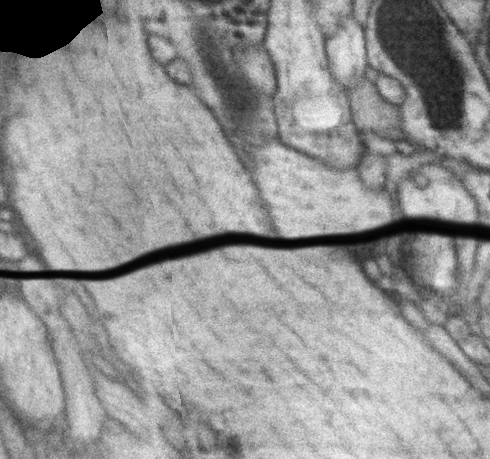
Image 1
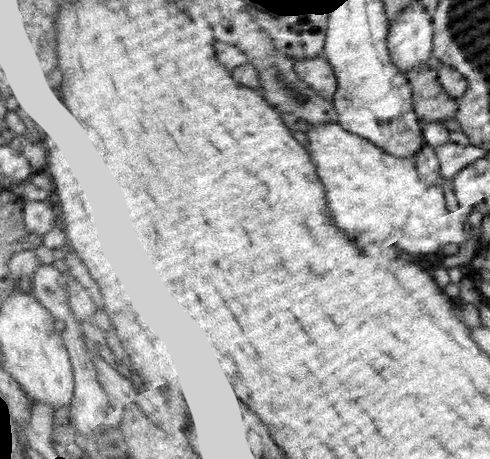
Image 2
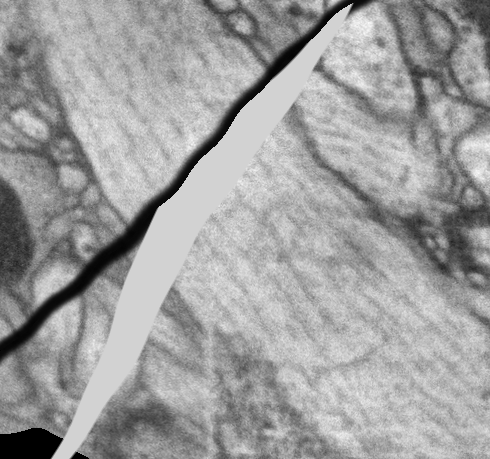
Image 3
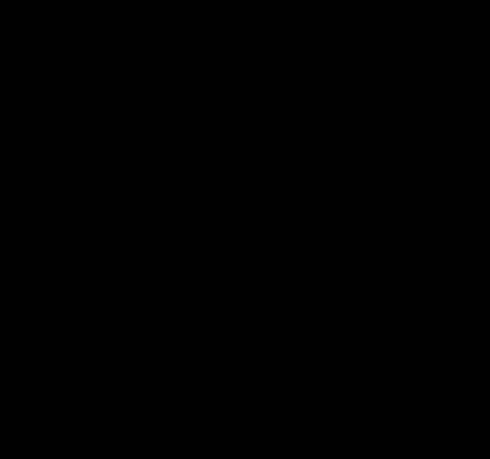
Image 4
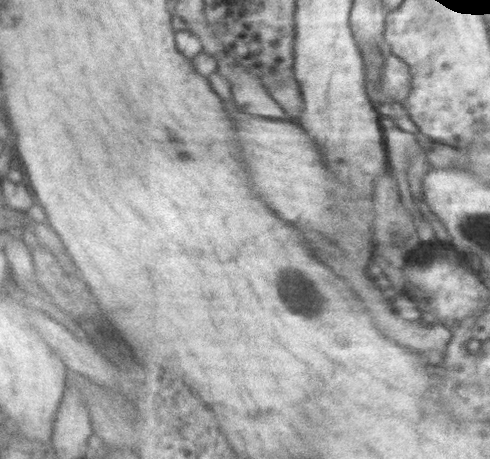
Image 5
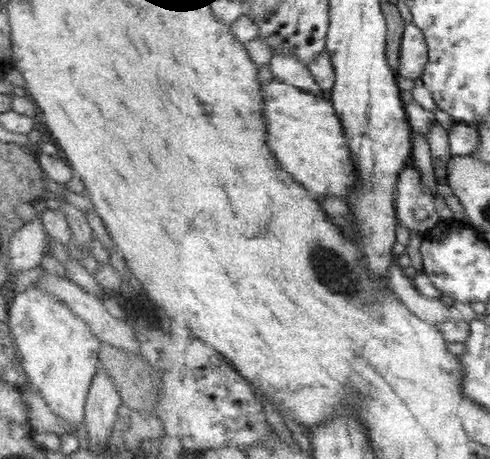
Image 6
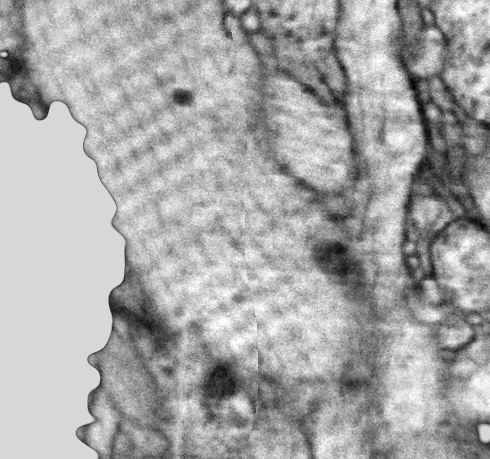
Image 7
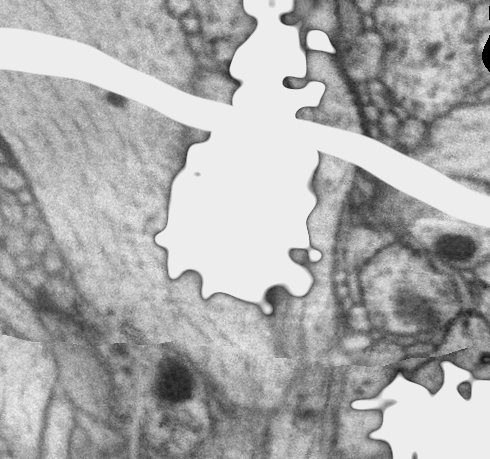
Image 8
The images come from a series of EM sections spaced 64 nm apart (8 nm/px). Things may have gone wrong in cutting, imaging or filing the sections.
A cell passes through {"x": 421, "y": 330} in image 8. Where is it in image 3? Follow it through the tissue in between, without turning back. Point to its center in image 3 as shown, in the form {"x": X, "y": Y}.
{"x": 481, "y": 239}

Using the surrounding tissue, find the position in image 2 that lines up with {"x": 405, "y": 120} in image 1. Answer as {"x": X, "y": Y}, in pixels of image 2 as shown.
{"x": 466, "y": 114}

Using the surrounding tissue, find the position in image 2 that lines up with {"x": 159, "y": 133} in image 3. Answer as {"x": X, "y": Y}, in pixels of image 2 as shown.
{"x": 167, "y": 175}

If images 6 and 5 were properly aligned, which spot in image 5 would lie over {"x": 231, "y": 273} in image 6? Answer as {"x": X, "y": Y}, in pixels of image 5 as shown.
{"x": 205, "y": 296}

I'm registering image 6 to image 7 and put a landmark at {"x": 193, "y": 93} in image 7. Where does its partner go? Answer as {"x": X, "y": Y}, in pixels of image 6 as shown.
{"x": 180, "y": 79}

